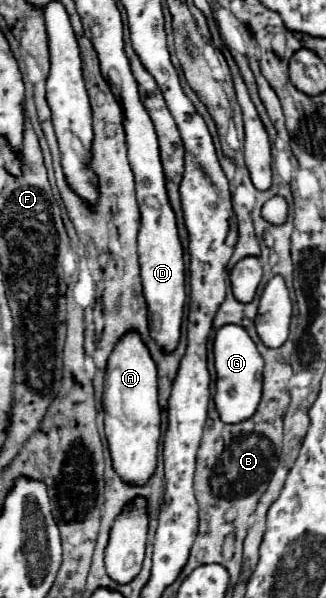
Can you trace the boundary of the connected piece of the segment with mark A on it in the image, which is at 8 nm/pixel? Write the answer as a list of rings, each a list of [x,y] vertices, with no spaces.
[[[136,333],[124,335],[114,347],[104,383],[106,439],[112,455],[112,467],[128,485],[146,485],[156,471],[156,455],[160,441],[160,405],[156,365]]]

